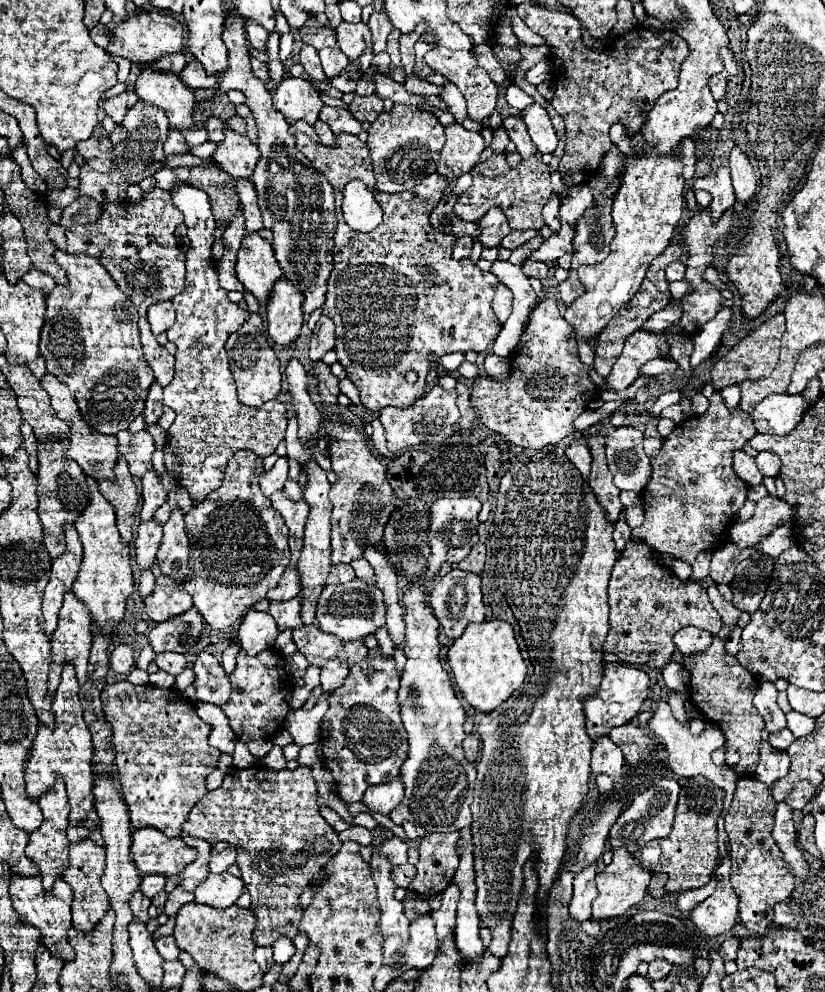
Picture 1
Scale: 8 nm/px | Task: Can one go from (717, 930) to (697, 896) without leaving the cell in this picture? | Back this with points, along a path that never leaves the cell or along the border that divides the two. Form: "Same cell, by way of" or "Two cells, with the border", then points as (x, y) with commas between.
Two cells, with the border (689, 913), (694, 906), (704, 902), (706, 898), (709, 898), (716, 891), (717, 869)

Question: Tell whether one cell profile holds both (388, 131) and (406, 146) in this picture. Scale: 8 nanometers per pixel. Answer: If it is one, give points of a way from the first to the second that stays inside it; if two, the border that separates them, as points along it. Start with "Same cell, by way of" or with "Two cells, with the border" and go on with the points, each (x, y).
Same cell, by way of (404, 135)

